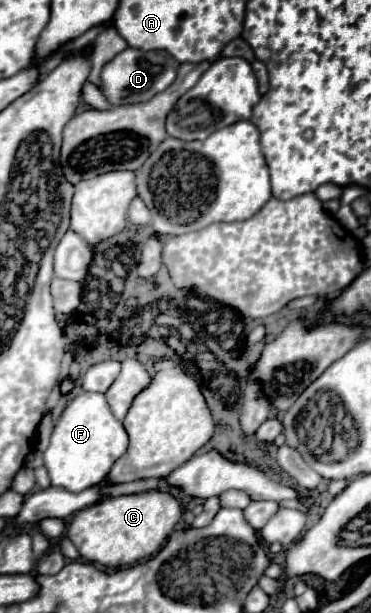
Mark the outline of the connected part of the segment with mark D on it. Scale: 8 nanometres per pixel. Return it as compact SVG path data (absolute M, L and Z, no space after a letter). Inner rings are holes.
M126 48L124 52L116 54L114 60L110 60L102 70L102 94L108 98L112 106L120 104L132 104L132 102L144 102L150 100L154 94L166 90L178 70L178 62L168 56L168 52L142 52L136 48Z

